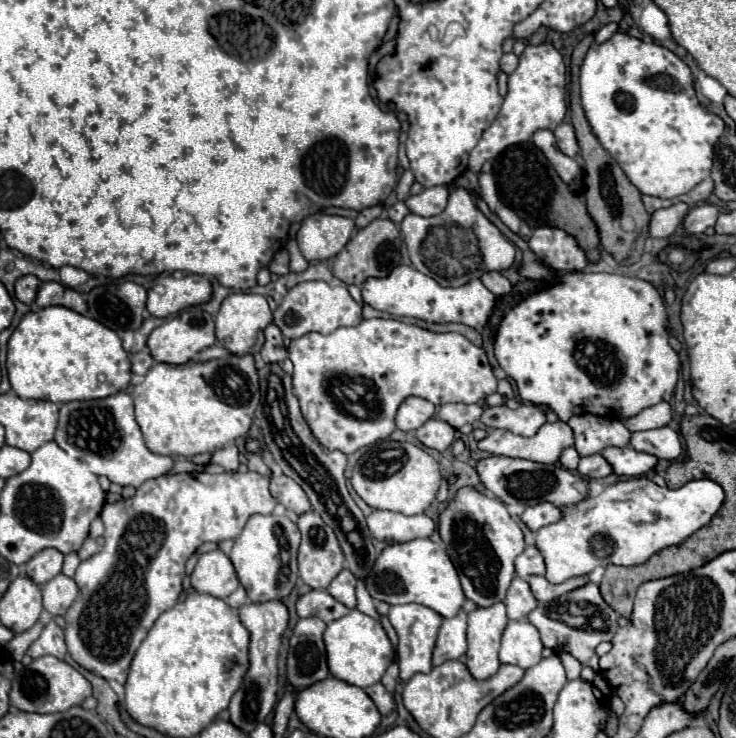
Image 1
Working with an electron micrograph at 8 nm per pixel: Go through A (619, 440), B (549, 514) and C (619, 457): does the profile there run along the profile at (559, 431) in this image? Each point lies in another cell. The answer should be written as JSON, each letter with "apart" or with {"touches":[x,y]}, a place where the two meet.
{"A":{"touches":[572,433]},"B":"apart","C":"apart"}

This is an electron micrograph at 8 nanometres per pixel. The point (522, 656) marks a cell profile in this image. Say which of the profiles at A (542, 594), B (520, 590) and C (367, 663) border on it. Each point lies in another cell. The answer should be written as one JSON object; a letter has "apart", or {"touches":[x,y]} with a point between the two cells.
{"A":"apart","B":{"touches":[517,619]},"C":"apart"}

